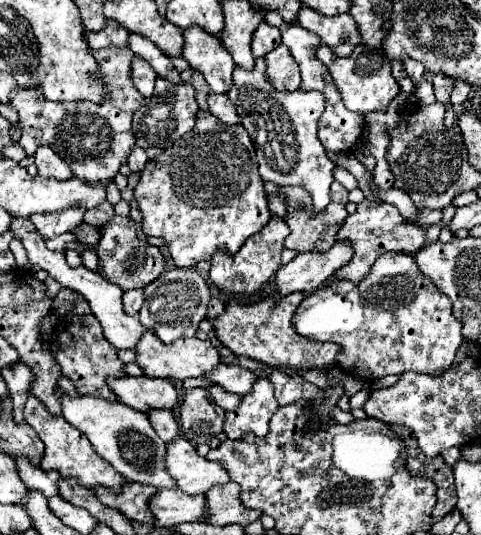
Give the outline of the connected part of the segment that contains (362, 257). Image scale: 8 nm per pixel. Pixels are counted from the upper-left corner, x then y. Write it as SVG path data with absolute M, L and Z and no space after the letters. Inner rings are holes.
M362 201L358 205L356 213L348 215L344 225L338 229L336 241L348 243L354 249L354 255L344 267L340 267L340 271L336 271L330 279L326 279L322 283L322 287L328 287L330 283L334 283L338 279L350 279L352 283L360 283L370 273L372 263L386 251L400 251L400 253L420 251L426 245L426 231L420 225L406 223L394 205L386 205L386 203L378 205L372 201Z

